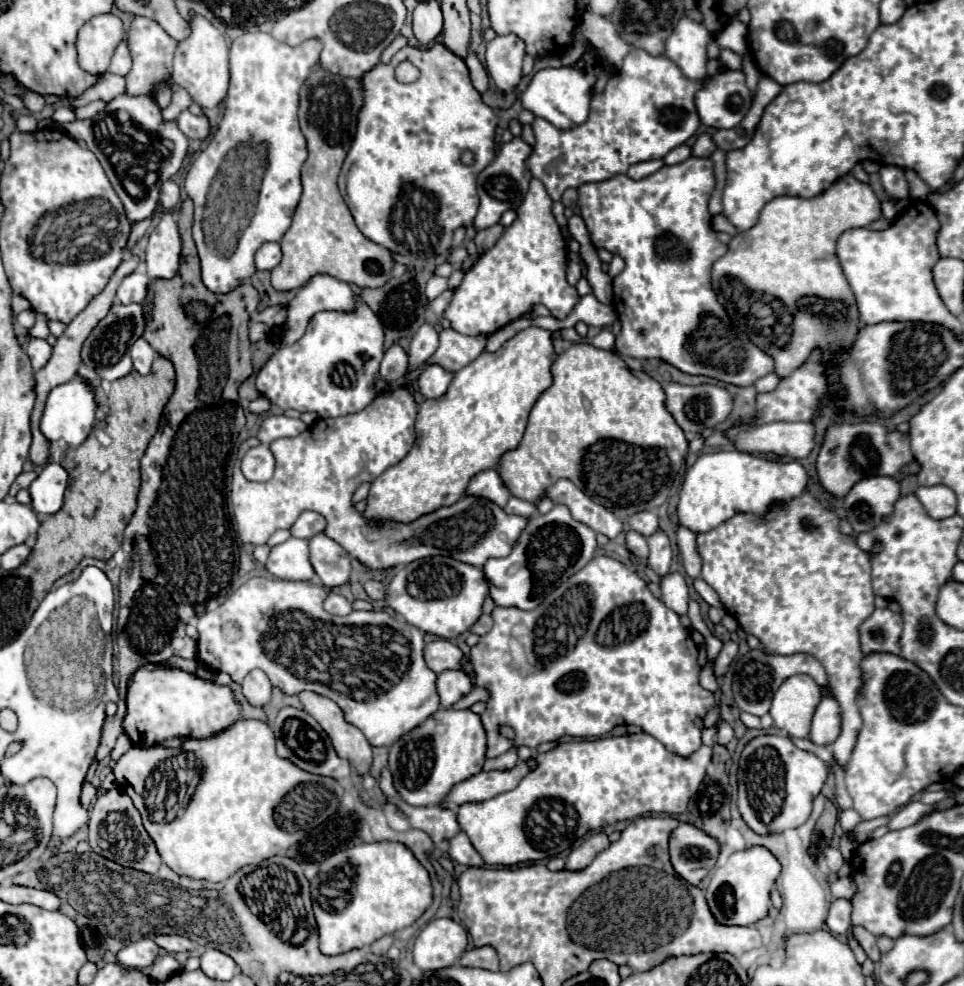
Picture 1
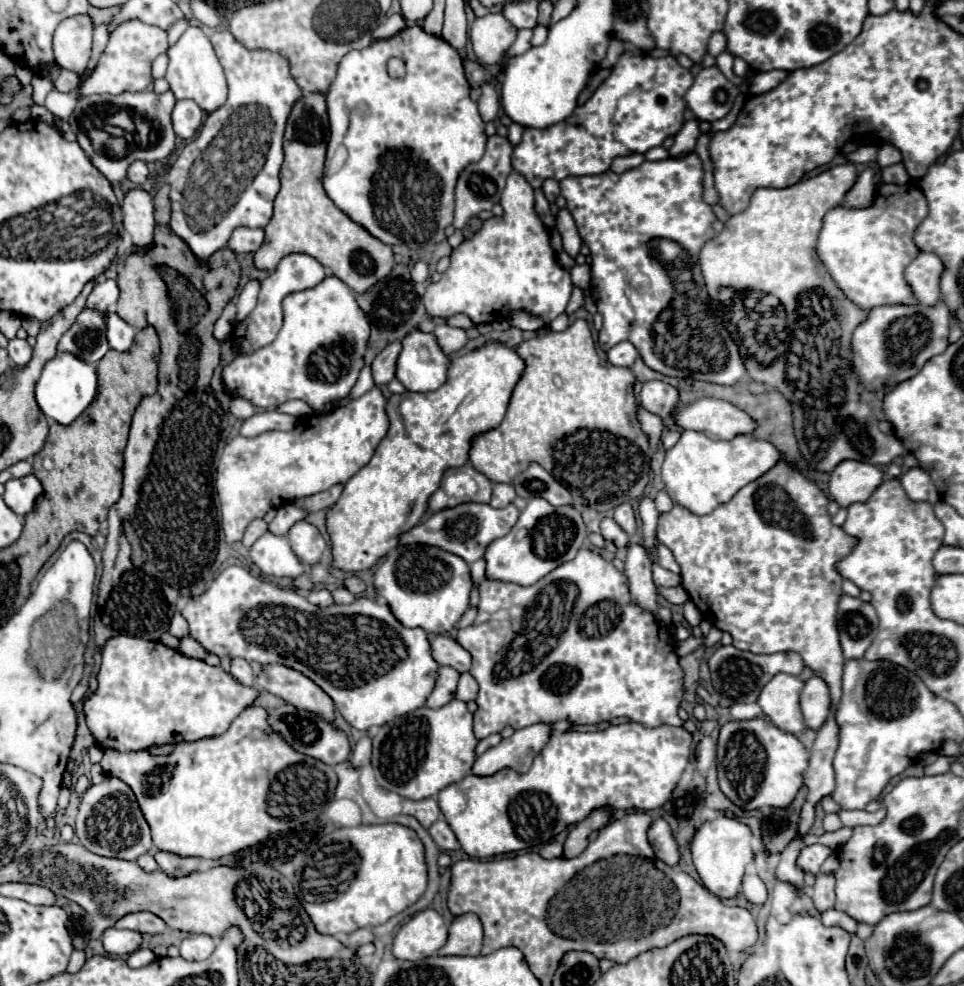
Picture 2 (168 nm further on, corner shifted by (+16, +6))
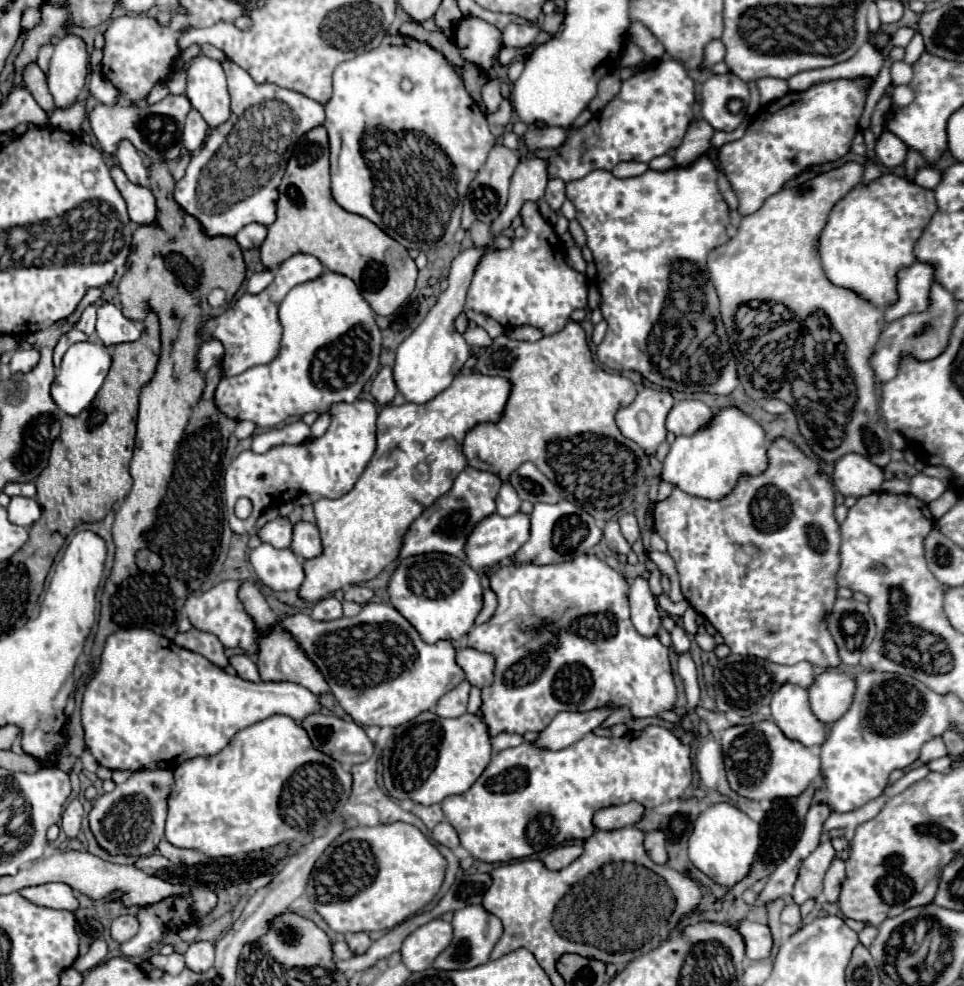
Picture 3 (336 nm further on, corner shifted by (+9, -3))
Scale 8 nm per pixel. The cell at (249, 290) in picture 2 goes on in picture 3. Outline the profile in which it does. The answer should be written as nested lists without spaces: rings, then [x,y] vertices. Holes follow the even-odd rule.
[[[261,270],[261,272],[255,272],[249,282],[247,282],[247,290],[251,294],[259,294],[261,290],[265,290],[269,284],[273,282],[273,270]]]

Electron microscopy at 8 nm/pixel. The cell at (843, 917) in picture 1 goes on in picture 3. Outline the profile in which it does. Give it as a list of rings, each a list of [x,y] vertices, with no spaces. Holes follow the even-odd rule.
[[[839,854],[833,858],[827,874],[825,874],[825,890],[823,890],[823,900],[835,902],[839,898],[839,890],[845,878],[845,862],[839,858]]]

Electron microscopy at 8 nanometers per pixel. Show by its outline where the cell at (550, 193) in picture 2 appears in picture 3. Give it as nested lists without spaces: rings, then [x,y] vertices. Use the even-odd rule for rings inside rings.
[[[551,178],[547,182],[547,188],[545,188],[545,196],[543,198],[557,212],[561,208],[561,204],[565,202],[565,182],[561,178]]]

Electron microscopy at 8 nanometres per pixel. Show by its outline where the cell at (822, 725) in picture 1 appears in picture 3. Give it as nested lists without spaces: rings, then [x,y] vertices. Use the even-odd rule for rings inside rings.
[[[825,670],[809,688],[809,704],[821,722],[839,720],[855,696],[855,678],[841,670]]]

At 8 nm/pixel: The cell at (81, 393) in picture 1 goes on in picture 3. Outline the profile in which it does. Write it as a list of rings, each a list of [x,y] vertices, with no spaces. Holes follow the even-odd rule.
[[[87,340],[87,342],[73,344],[65,352],[61,366],[59,366],[59,374],[55,376],[55,380],[51,384],[51,396],[53,396],[55,404],[59,406],[59,410],[63,410],[65,414],[71,414],[71,416],[85,410],[93,402],[95,394],[99,392],[99,388],[109,372],[109,366],[111,366],[111,346],[105,346],[99,340]]]

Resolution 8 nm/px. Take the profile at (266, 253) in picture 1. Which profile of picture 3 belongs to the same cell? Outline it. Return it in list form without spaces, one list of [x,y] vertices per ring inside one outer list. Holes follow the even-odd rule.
[[[253,222],[253,224],[243,226],[243,230],[239,230],[239,234],[235,234],[235,240],[239,242],[239,246],[243,250],[247,250],[247,248],[259,248],[263,244],[265,236],[267,236],[267,228],[263,224]]]

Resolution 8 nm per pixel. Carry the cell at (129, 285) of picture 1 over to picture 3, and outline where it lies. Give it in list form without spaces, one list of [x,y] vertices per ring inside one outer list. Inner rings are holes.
[[[103,300],[87,306],[87,308],[83,310],[79,322],[75,324],[75,328],[79,328],[81,332],[85,332],[87,336],[93,336],[93,332],[95,332],[95,310],[97,310],[97,304],[103,304]]]

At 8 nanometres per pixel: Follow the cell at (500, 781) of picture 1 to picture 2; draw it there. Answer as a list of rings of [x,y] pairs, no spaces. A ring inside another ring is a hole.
[[[544,723],[518,729],[512,737],[502,739],[500,745],[476,757],[470,773],[478,777],[492,777],[492,773],[498,773],[500,769],[516,769],[518,773],[526,773],[534,757],[546,745],[550,729],[552,725]]]

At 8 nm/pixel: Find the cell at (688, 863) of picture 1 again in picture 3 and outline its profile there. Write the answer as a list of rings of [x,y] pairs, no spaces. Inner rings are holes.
[[[659,830],[647,832],[647,834],[645,834],[645,840],[643,840],[643,846],[645,846],[649,858],[651,858],[655,864],[665,864],[665,862],[667,862],[665,834],[663,834],[663,832],[659,832]]]

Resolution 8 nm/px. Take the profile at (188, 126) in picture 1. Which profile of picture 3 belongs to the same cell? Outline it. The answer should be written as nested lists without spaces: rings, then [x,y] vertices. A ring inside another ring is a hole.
[[[191,110],[185,122],[185,130],[183,130],[183,146],[189,152],[195,152],[203,146],[205,138],[207,138],[207,122],[197,110]]]

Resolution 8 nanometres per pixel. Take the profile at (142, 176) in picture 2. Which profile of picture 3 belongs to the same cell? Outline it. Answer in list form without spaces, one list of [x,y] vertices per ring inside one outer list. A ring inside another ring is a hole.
[[[127,140],[119,142],[119,146],[115,150],[115,160],[119,162],[119,166],[123,168],[123,172],[127,174],[127,178],[131,182],[141,184],[141,186],[147,186],[149,184],[147,168],[145,168],[145,164],[143,164],[137,148],[131,142],[127,142]]]

